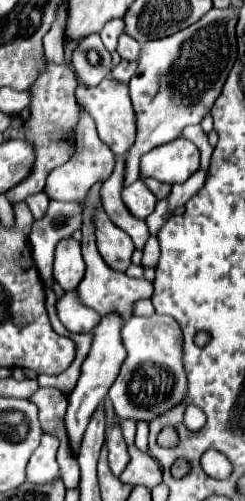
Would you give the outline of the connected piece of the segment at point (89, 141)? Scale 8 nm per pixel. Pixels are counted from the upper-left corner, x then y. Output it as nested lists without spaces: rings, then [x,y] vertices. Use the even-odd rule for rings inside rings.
[[[82,111],[82,119],[80,119],[78,131],[76,131],[76,151],[74,151],[74,155],[72,155],[72,159],[68,163],[64,163],[62,167],[56,167],[48,175],[44,191],[48,193],[48,197],[54,197],[58,201],[78,201],[78,199],[84,199],[88,195],[88,191],[96,183],[102,183],[102,181],[106,181],[112,175],[114,165],[116,165],[114,153],[98,139],[94,121],[88,115],[84,115],[84,111]]]

